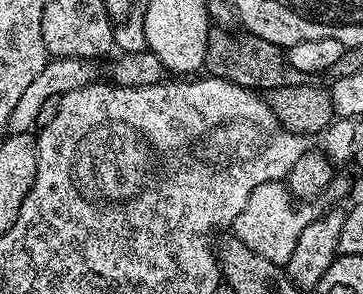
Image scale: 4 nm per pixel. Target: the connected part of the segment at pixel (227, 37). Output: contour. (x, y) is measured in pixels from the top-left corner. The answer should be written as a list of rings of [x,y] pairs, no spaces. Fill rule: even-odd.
[[[215,26],[208,33],[205,72],[215,79],[232,81],[242,88],[265,93],[272,88],[286,88],[292,85],[311,84],[312,76],[300,69],[292,68],[286,59],[285,50],[271,42],[254,36],[247,36],[244,41],[233,35],[233,30]]]

